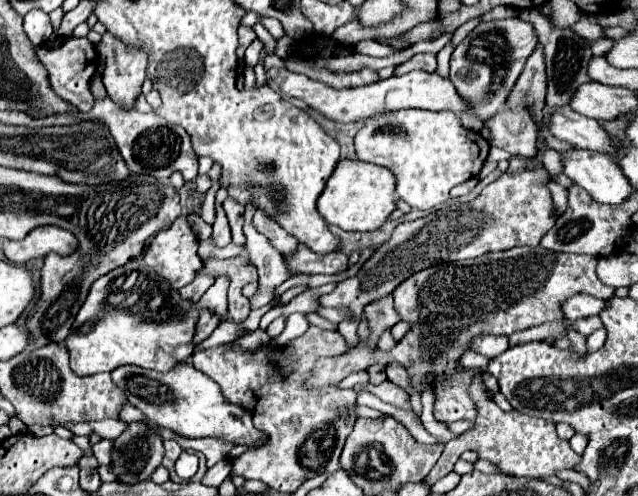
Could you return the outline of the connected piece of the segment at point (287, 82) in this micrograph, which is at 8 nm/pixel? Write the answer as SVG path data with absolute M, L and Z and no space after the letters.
M270 68L266 70L266 78L274 82L286 96L302 98L308 106L322 112L326 118L336 122L354 122L360 118L370 118L382 112L390 110L402 110L402 108L424 108L424 110L452 110L456 114L466 110L466 102L458 96L456 88L450 80L440 78L436 72L408 72L404 76L392 76L388 80L374 82L370 86L360 88L342 88L336 90L332 86L326 86L318 80L306 78L304 74L290 72L286 68Z

